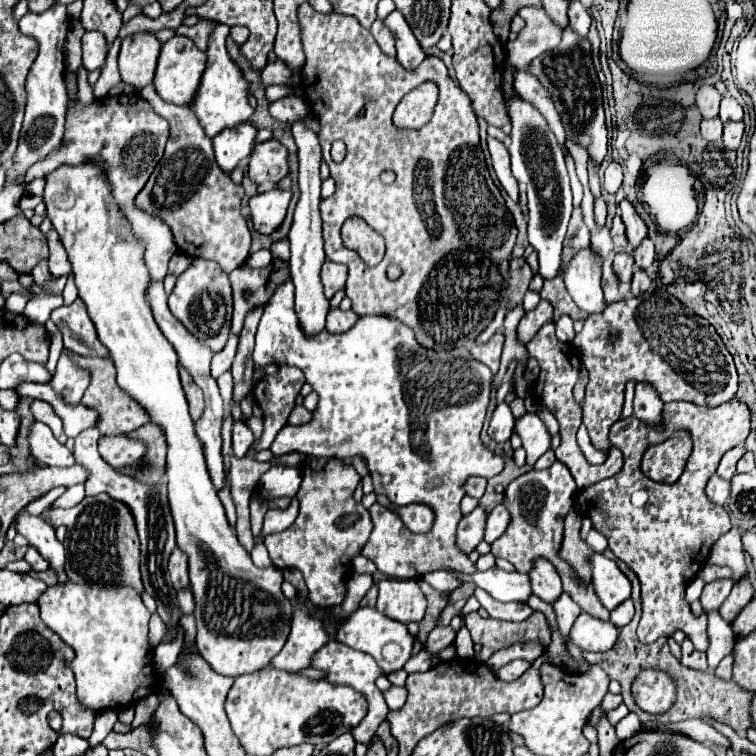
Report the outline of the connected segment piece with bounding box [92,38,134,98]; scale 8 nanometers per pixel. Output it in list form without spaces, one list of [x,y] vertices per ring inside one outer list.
[[[120,38],[114,40],[112,48],[108,50],[108,58],[106,58],[106,64],[102,68],[102,76],[98,80],[98,84],[92,88],[94,90],[94,98],[104,98],[108,96],[108,90],[112,86],[122,86],[126,94],[134,94],[132,86],[126,86],[122,80],[120,80],[120,74],[118,74],[118,50],[120,50]]]

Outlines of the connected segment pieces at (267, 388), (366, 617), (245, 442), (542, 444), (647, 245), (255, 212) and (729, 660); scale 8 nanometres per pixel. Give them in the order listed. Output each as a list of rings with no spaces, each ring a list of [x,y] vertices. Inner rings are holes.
[[[278,364],[274,376],[264,376],[256,382],[252,394],[264,412],[264,432],[254,448],[256,452],[270,448],[276,434],[286,426],[304,382],[302,370],[288,364]]]
[[[366,606],[366,608],[358,608],[354,610],[336,630],[336,640],[354,648],[354,650],[360,650],[360,652],[366,652],[370,654],[376,664],[384,670],[384,674],[388,672],[394,672],[394,670],[400,670],[406,660],[410,658],[412,654],[412,644],[414,644],[414,638],[410,632],[408,632],[406,624],[380,614],[376,608],[372,606]],[[386,648],[386,652],[384,652]],[[386,656],[386,658],[384,658]]]
[[[236,422],[232,428],[232,450],[236,458],[244,458],[250,450],[250,446],[254,444],[254,434],[250,432],[248,426],[244,426],[242,422]]]
[[[526,414],[516,422],[516,430],[522,438],[522,448],[526,450],[526,464],[532,468],[534,462],[550,450],[550,432],[536,414]]]
[[[648,238],[644,240],[644,244],[640,244],[640,248],[636,248],[634,252],[634,260],[636,260],[636,266],[648,270],[650,264],[654,262],[654,242]]]
[[[272,188],[268,192],[256,194],[254,198],[250,198],[250,216],[252,216],[254,228],[266,236],[278,230],[284,222],[291,197],[290,190]]]
[[[734,653],[728,654],[716,668],[716,674],[722,676],[722,678],[732,678],[732,664],[734,664]]]

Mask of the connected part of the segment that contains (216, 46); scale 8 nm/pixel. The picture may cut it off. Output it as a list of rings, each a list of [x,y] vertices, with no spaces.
[[[218,24],[216,30],[210,36],[210,46],[208,46],[208,64],[206,64],[206,72],[202,76],[202,88],[200,94],[196,98],[196,112],[198,112],[198,120],[206,132],[206,136],[214,138],[218,132],[222,132],[224,128],[234,128],[242,122],[246,122],[250,118],[250,86],[246,82],[246,78],[242,76],[242,70],[238,68],[238,64],[230,58],[228,50],[226,50],[226,36],[228,36],[228,26]]]

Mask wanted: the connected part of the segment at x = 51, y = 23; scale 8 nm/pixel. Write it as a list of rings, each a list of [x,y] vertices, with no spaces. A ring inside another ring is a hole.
[[[56,4],[52,10],[46,10],[42,14],[28,12],[26,16],[20,18],[20,32],[26,36],[32,36],[40,42],[40,52],[38,58],[28,74],[26,82],[26,92],[28,92],[28,102],[26,102],[26,114],[24,114],[24,124],[20,132],[20,142],[18,150],[14,156],[12,168],[6,172],[6,180],[18,178],[26,172],[26,168],[32,166],[32,162],[42,160],[42,156],[48,156],[54,148],[62,144],[62,134],[64,134],[64,110],[66,110],[66,86],[64,86],[64,40],[68,32],[68,12],[66,6]]]

